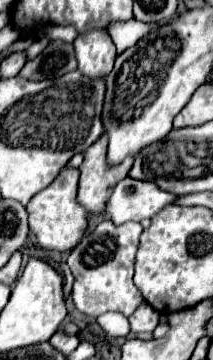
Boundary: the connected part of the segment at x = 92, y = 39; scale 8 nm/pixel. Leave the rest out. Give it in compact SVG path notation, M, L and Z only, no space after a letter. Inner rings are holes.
M86 32L74 40L78 70L84 76L98 78L112 70L116 60L116 48L106 32Z

